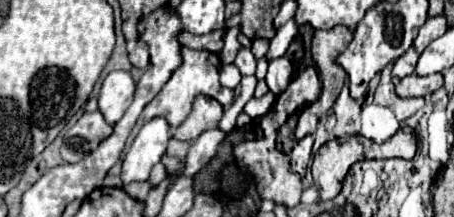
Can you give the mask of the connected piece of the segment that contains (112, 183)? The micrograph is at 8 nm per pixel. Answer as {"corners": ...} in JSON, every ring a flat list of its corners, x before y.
{"corners":[[117,163,115,167,109,169,109,173,107,173,103,185,107,185,107,187,121,187,121,179,119,179,119,175,121,175,121,163]]}

